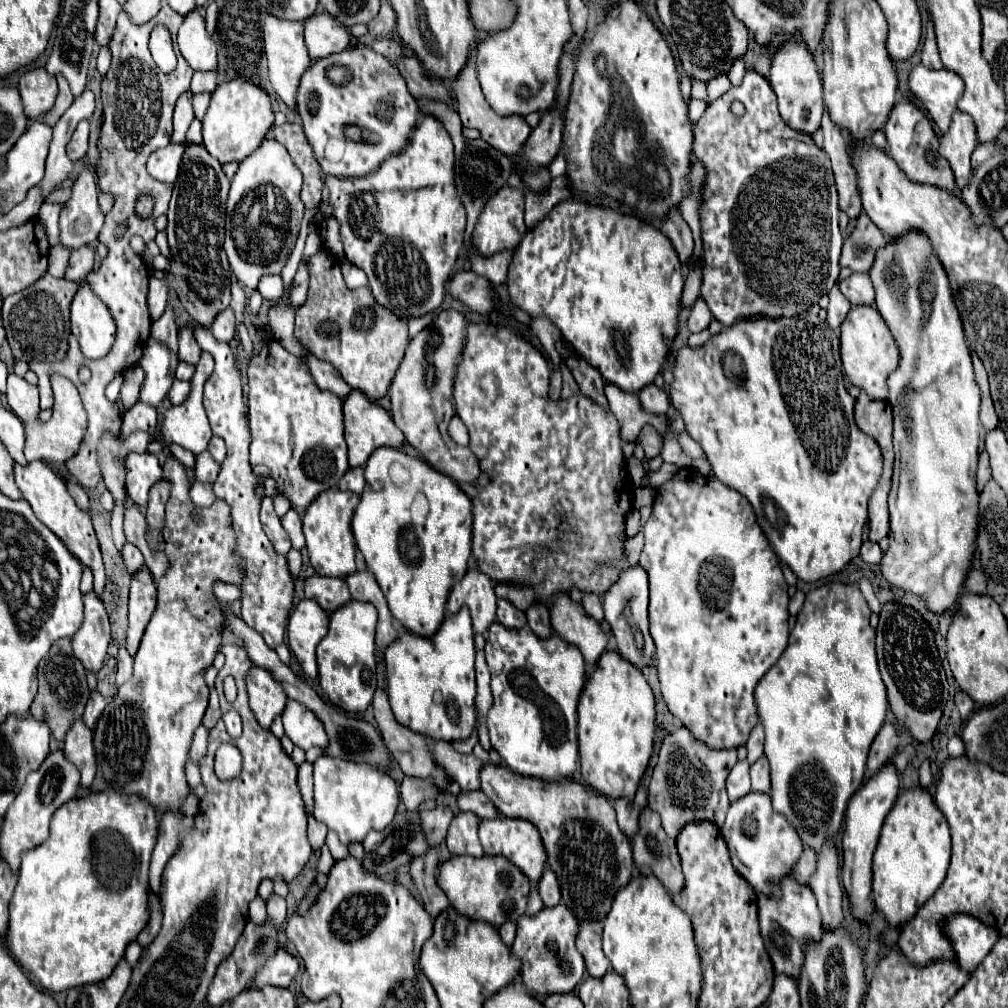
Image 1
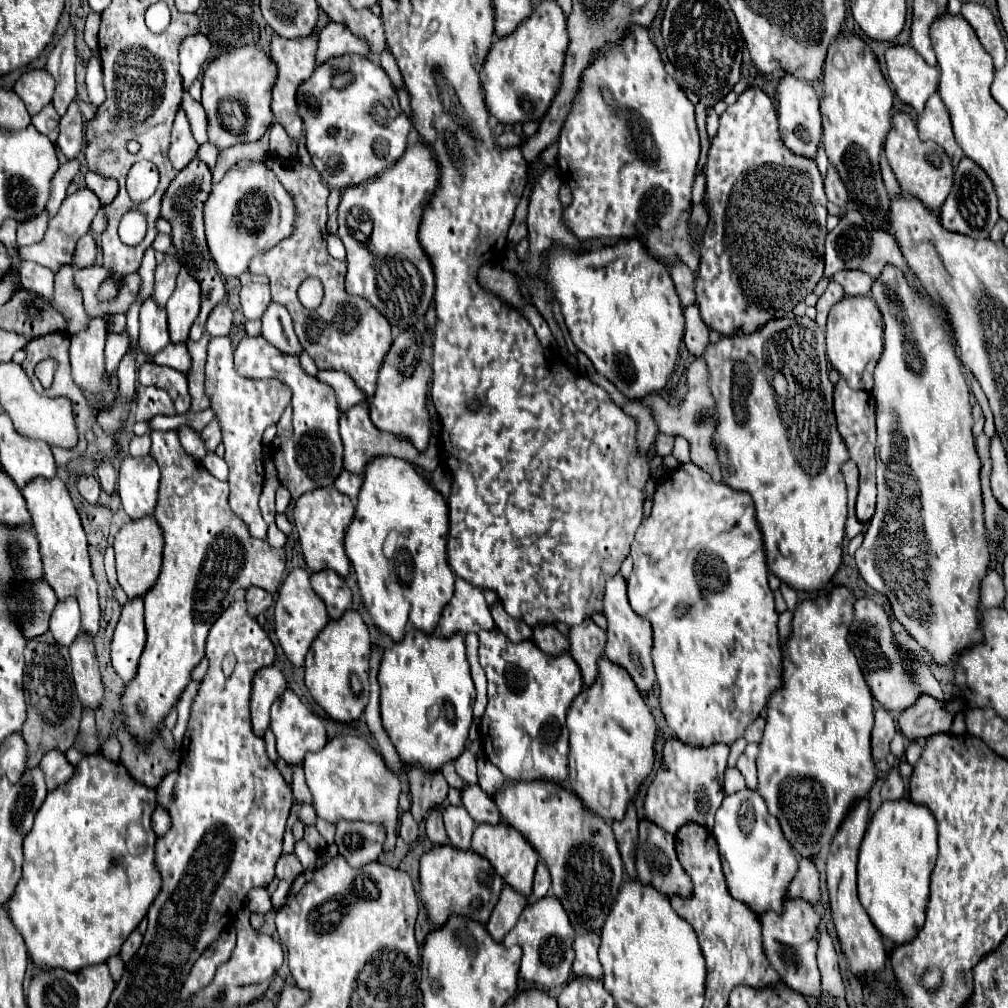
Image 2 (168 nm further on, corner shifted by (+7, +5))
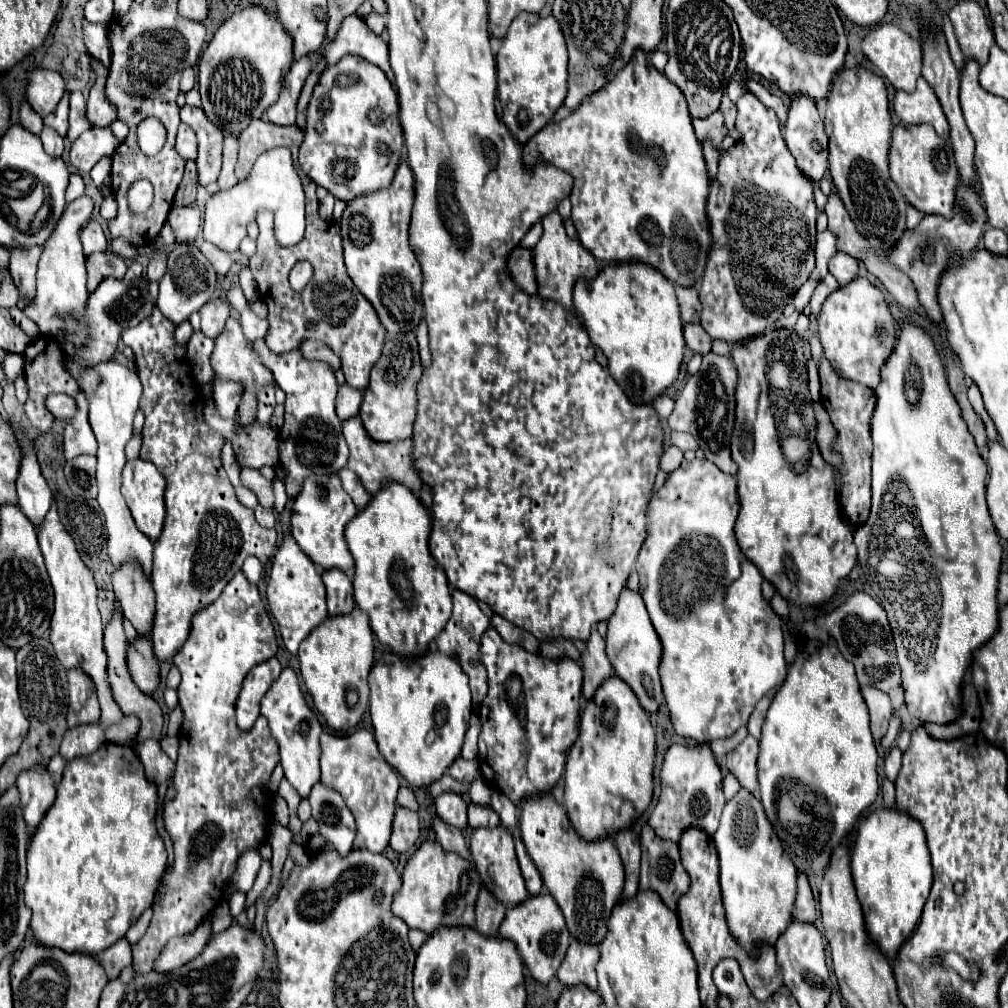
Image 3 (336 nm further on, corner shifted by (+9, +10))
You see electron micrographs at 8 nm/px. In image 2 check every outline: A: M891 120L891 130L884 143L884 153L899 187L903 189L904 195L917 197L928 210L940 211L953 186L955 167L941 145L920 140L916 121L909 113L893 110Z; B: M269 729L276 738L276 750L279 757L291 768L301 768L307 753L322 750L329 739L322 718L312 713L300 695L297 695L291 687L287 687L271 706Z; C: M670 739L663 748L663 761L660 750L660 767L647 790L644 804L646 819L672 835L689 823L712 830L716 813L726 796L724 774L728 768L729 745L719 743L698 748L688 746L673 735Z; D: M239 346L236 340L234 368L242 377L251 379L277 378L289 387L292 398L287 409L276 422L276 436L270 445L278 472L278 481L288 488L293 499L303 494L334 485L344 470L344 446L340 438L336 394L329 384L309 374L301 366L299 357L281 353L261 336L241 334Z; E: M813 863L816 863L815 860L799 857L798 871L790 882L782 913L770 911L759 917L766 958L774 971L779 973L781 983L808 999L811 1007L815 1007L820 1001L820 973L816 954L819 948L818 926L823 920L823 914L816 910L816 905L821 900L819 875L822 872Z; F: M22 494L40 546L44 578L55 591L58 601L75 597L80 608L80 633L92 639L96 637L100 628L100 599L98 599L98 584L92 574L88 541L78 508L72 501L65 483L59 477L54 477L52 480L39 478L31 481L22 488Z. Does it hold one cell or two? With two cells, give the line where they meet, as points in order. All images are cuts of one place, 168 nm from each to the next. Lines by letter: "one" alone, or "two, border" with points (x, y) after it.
A: one
B: one
C: one
D: one
E: two, border (788, 897), (802, 898), (815, 907)
F: one

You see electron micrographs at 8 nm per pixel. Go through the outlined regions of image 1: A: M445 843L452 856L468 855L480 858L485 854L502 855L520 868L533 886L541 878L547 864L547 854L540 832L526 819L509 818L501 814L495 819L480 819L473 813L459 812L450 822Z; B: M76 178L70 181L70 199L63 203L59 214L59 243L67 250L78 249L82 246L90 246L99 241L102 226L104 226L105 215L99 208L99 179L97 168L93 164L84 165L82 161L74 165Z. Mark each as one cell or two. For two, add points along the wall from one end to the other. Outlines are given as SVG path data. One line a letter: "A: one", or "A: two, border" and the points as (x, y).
A: two, border (481, 819), (476, 831), (480, 845), (485, 853)
B: one

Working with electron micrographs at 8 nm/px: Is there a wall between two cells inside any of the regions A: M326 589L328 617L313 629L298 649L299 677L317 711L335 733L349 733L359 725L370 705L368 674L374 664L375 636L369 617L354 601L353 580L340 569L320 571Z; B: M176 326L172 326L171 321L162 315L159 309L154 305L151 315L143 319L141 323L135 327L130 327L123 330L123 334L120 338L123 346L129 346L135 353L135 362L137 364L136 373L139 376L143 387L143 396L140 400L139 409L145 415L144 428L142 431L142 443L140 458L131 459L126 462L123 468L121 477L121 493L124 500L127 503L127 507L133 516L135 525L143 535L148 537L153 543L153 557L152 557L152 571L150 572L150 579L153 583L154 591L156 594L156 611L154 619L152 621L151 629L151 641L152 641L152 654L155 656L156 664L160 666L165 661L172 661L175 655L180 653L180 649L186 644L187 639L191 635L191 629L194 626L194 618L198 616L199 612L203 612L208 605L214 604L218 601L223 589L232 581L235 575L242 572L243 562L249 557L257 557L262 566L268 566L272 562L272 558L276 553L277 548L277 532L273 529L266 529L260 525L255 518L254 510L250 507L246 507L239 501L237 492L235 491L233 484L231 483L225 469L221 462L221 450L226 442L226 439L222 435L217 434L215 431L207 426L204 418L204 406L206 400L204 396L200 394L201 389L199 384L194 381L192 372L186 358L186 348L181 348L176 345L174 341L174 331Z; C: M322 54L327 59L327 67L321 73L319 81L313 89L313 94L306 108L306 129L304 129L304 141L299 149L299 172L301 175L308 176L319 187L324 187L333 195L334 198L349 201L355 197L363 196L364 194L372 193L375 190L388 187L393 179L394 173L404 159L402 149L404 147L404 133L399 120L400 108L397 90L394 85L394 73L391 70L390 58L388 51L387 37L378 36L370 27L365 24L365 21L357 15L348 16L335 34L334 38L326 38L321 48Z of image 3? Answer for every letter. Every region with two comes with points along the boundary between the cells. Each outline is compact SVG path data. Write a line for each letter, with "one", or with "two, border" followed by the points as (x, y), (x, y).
A: two, border (355, 605), (344, 614), (328, 616)
B: two, border (140, 458), (149, 460), (165, 482), (165, 515), (160, 533), (152, 542)
C: two, border (327, 66), (338, 61), (346, 54), (355, 54), (375, 64), (392, 83)

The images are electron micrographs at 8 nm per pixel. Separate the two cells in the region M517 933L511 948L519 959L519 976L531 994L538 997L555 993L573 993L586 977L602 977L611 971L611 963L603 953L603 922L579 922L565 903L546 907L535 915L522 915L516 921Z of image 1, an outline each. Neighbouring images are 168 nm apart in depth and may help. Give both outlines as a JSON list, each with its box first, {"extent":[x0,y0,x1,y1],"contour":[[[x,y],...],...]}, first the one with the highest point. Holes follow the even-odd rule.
[{"extent":[511,903,586,997],"contour":[[[565,903],[546,907],[535,915],[522,915],[516,921],[517,933],[511,948],[519,959],[519,976],[531,994],[538,997],[555,993],[573,993],[586,977],[585,961],[576,946],[579,920]]]},{"extent":[576,921,611,977],"contour":[[[583,921],[579,924],[576,946],[585,961],[586,975],[602,977],[611,971],[611,963],[603,953],[603,922]]]}]

